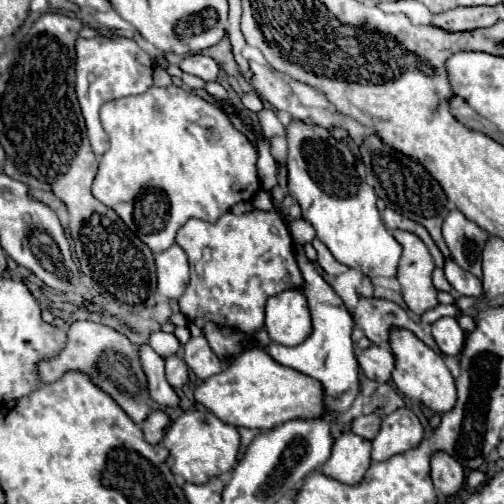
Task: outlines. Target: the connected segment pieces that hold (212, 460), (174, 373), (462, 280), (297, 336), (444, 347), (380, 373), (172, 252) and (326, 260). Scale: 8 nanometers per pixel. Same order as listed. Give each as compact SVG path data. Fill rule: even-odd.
M200 408L200 410L190 410L180 414L168 426L160 444L170 450L166 464L176 476L182 476L186 482L192 482L192 484L204 484L208 482L208 478L220 476L234 468L238 446L240 446L240 434L236 426L222 422L212 412Z
M178 356L166 358L166 380L170 382L172 388L180 388L188 382L188 366L182 358Z
M446 258L444 274L446 274L446 280L452 284L452 288L460 296L480 296L482 294L482 282L474 274L460 270L460 266L456 266L452 258Z
M284 290L266 302L264 324L272 342L298 346L312 332L306 296L300 290Z
M440 318L432 324L432 336L444 354L458 356L464 348L464 330L456 318Z
M370 346L366 350L360 350L356 356L358 364L366 378L376 382L388 382L390 374L394 370L394 358L392 352L384 346Z
M170 246L168 250L156 254L156 274L158 274L158 294L178 300L190 280L188 258L180 246Z
M318 238L312 242L312 246L314 246L316 252L318 252L318 264L320 264L330 276L338 276L338 274L342 274L342 272L348 270L348 266L340 264L340 262L330 254L330 250L328 250Z

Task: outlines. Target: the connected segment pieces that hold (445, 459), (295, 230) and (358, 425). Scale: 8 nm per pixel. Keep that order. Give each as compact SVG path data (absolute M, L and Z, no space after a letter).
M434 452L430 458L432 468L432 482L434 486L450 496L456 494L464 484L464 470L458 460L454 460L448 452Z
M294 220L292 224L290 224L290 232L292 232L292 236L294 236L294 240L296 242L300 242L300 244L306 244L306 242L312 242L314 240L314 236L316 236L316 232L314 232L314 228L312 228L312 224L310 222L306 222L306 220Z
M368 414L368 416L360 416L352 422L352 432L366 438L366 440L372 440L378 430L380 430L380 416L378 414Z

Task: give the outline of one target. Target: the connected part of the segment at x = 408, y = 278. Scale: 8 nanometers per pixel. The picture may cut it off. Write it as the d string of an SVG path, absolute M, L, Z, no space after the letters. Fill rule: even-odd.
M394 230L392 236L402 246L402 258L398 262L398 272L396 272L402 298L414 314L422 316L426 310L438 306L436 300L438 292L432 284L432 270L436 264L432 262L428 248L420 238L416 238L416 234Z

